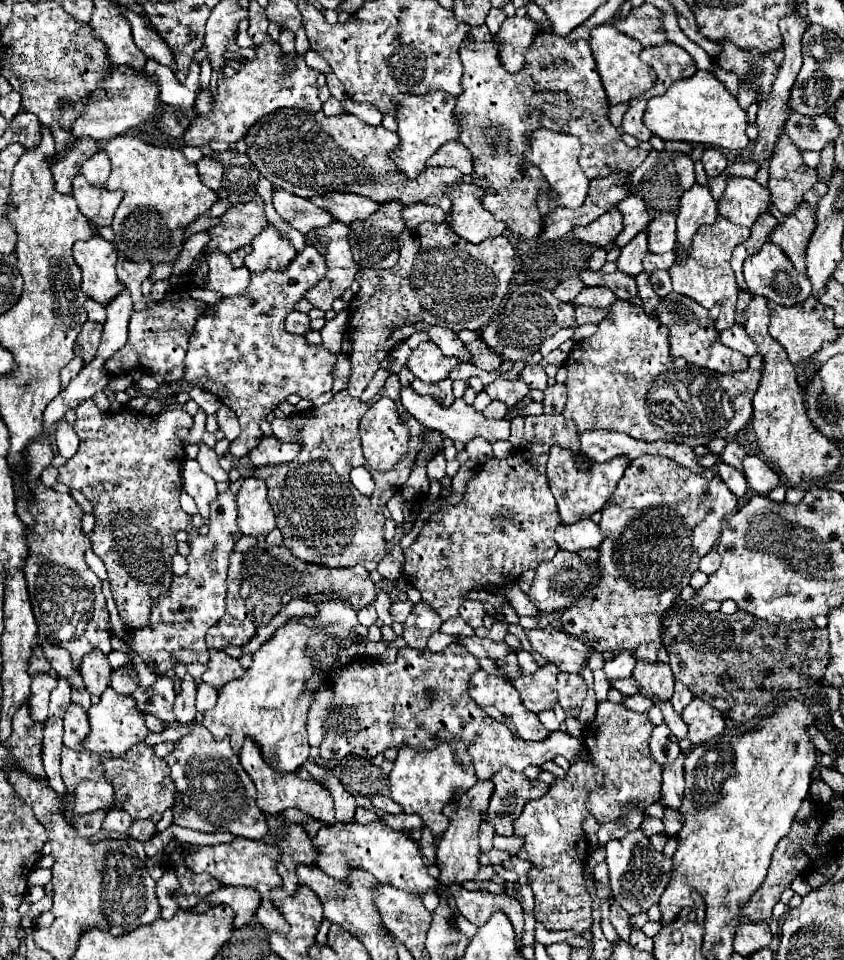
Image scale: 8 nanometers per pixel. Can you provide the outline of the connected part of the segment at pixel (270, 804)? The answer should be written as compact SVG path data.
M247 737L243 743L243 749L239 753L239 761L243 765L243 769L249 773L249 777L253 779L255 787L257 787L257 807L263 813L283 813L289 807L297 807L303 813L331 825L335 823L335 813L333 813L333 799L331 793L327 791L325 785L321 785L319 781L313 779L301 779L297 773L279 773L261 753L259 745Z

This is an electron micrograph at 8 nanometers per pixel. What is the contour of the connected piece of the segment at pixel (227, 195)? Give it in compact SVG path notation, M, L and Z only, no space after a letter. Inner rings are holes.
M223 151L213 153L215 159L223 163L223 185L217 191L219 199L227 199L231 207L239 203L249 203L257 193L259 171L251 165L249 157L237 151Z

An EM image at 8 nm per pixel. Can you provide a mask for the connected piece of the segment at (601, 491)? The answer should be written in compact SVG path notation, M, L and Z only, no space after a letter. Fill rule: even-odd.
M551 447L549 461L547 461L547 477L549 477L549 483L551 483L551 493L557 501L563 525L575 523L581 517L591 517L597 509L601 511L603 505L607 503L607 499L611 497L611 493L615 491L617 481L623 477L623 471L629 465L629 459L623 459L623 457L617 457L615 461L601 463L601 465L599 463L589 463L591 469L585 475L585 473L579 473L575 469L575 465L573 465L575 457L577 457L577 453L567 453L565 449ZM557 481L563 481L563 483L559 483L559 487L557 487Z

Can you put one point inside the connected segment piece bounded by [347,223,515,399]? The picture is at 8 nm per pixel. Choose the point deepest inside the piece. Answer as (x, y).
(440, 279)

